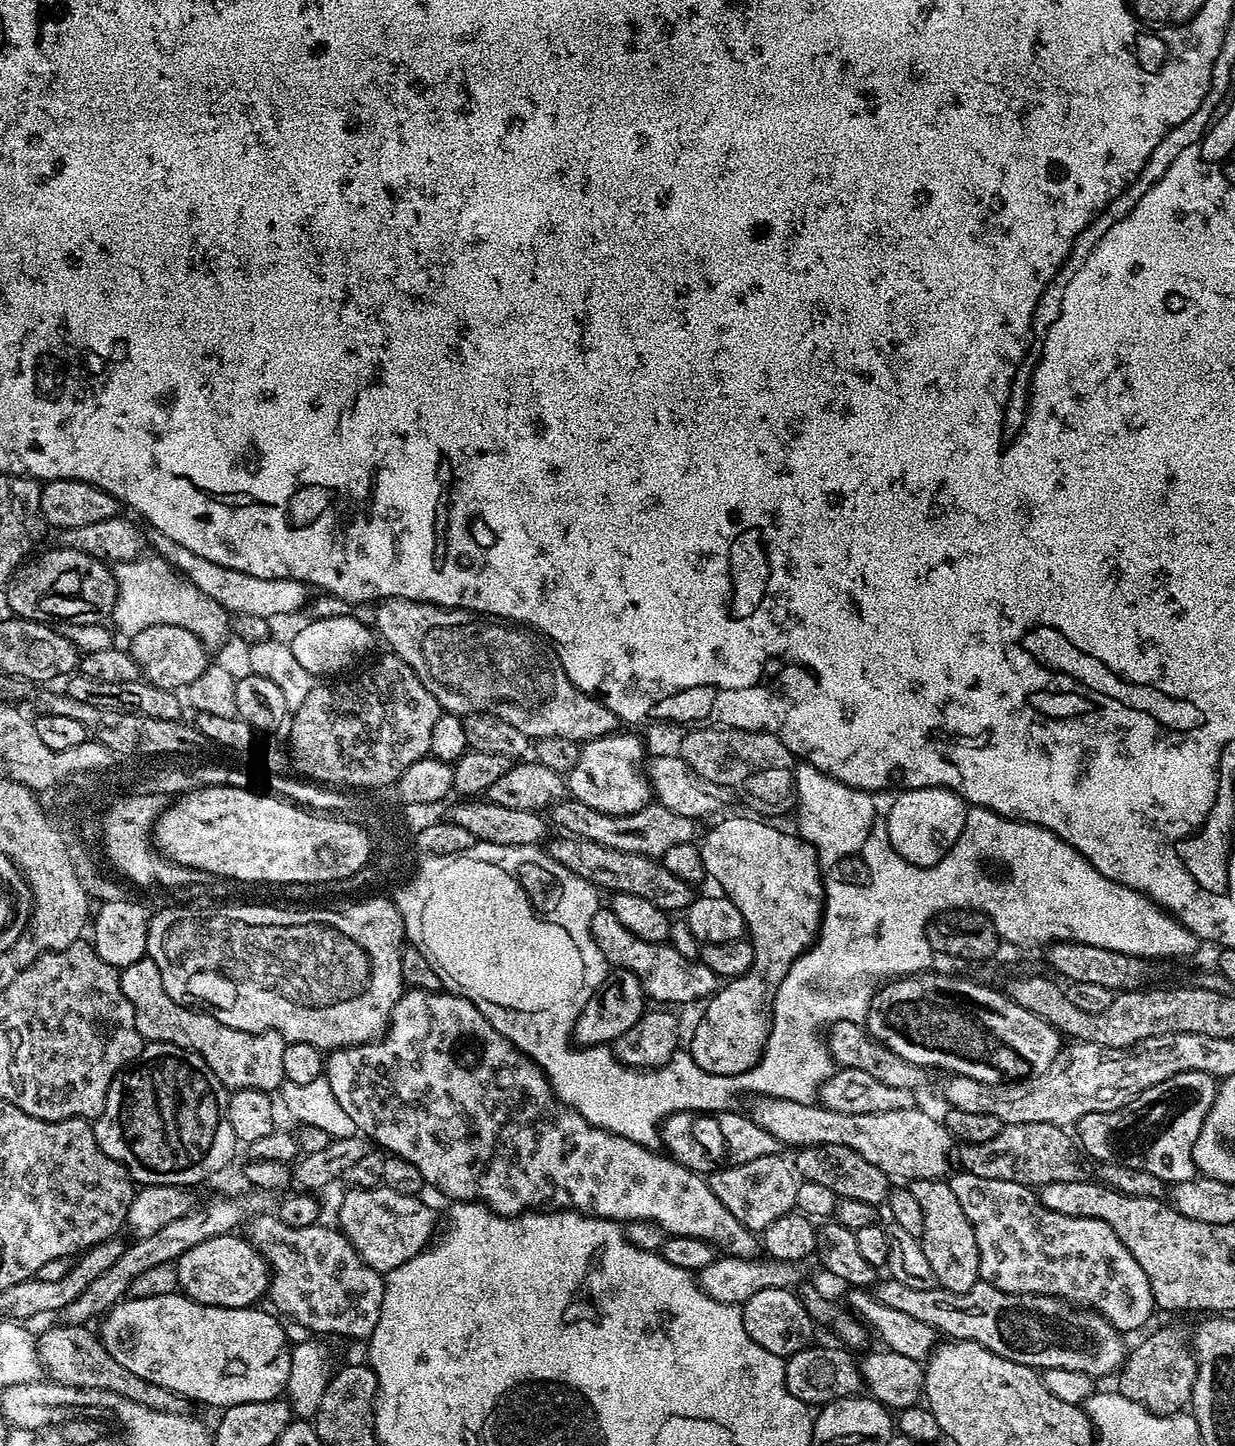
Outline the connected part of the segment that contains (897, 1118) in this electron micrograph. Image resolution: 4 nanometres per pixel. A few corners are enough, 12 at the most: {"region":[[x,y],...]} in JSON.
{"region":[[756,1096],[781,1145],[850,1146],[889,1178],[939,1180],[953,1138],[923,1107],[842,1114]]}

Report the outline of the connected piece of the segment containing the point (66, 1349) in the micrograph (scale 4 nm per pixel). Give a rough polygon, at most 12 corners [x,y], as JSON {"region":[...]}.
{"region":[[60,1322],[35,1337],[47,1379],[178,1415],[184,1397],[121,1366],[99,1335]]}

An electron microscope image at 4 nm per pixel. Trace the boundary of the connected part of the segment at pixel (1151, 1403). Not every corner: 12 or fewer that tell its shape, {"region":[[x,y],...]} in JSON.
{"region":[[1160,1328],[1127,1353],[1118,1391],[1155,1415],[1189,1407],[1189,1333]]}

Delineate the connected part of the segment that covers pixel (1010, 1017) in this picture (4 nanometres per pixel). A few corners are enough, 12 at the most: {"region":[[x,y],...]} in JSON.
{"region":[[925,970],[867,1030],[987,1084],[1050,1070],[1062,1037],[1001,989]]}

